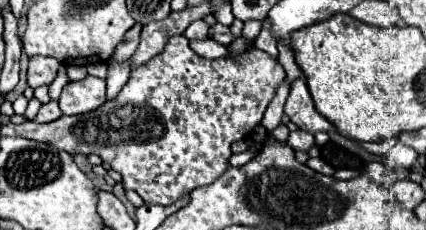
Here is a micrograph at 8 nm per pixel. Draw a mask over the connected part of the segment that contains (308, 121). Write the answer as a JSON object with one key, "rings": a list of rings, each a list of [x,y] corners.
{"rings":[[[298,79],[298,81],[292,83],[290,95],[288,95],[286,105],[284,105],[284,113],[302,131],[318,133],[318,131],[330,131],[332,129],[332,123],[328,119],[324,119],[316,111],[314,101],[312,101],[312,97],[308,93],[308,87],[306,87],[306,81],[304,79]]]}

